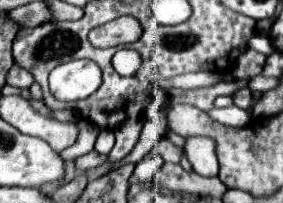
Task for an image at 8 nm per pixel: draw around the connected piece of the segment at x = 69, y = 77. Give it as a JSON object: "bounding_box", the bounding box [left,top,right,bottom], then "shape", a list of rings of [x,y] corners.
{"bounding_box":[49,61,101,101],"shape":[[[69,61],[49,75],[51,93],[61,101],[79,101],[93,95],[101,85],[101,69],[93,61]]]}

